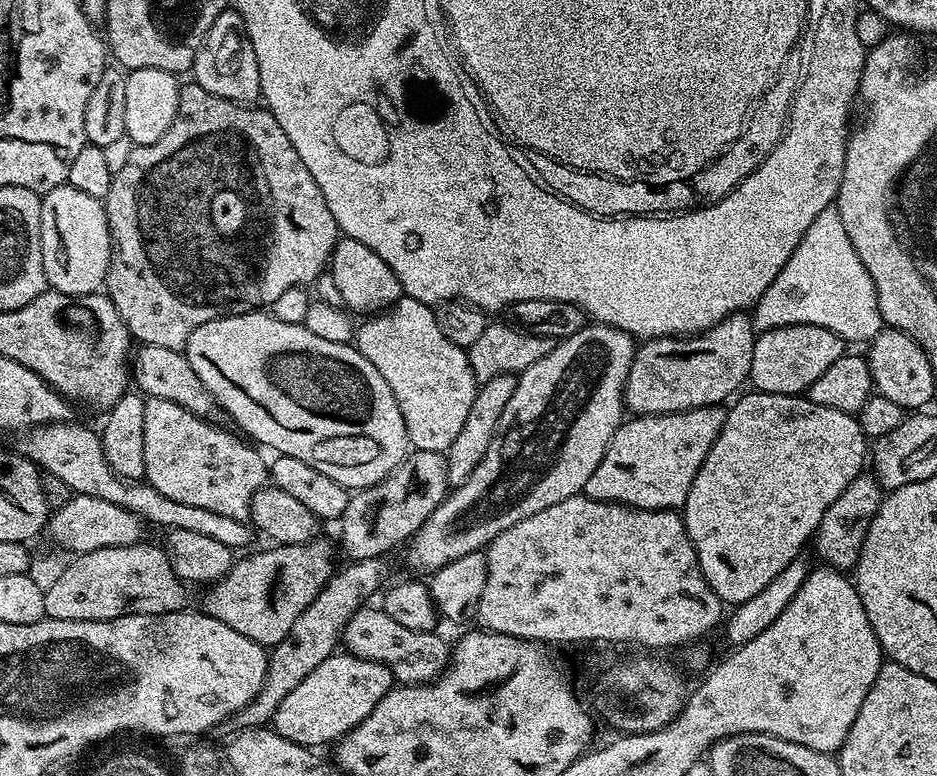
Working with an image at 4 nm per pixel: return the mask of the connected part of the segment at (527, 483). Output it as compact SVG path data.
M588 322L585 323L582 330L578 330L578 334L567 336L565 340L553 343L550 354L546 354L546 358L538 358L538 362L534 362L534 366L519 373L514 398L510 398L510 403L506 405L506 410L500 419L501 429L490 442L490 450L486 450L486 458L482 458L482 462L478 462L478 466L474 466L474 474L470 474L470 478L466 478L466 482L455 485L448 492L441 504L426 518L425 524L418 529L413 538L408 540L406 549L408 549L409 566L416 572L433 574L447 563L462 558L463 555L487 549L488 543L498 534L502 534L502 530L510 530L510 526L522 522L522 518L530 518L530 514L538 514L538 510L546 510L546 506L554 506L554 502L562 502L571 496L581 495L586 482L590 482L590 474L594 474L594 470L598 470L598 462L602 462L602 458L610 446L610 438L614 438L614 434L620 429L620 425L625 419L624 387L626 378L630 374L632 359L636 356L637 347L637 341L629 332L623 332L621 328L615 328L609 324Z

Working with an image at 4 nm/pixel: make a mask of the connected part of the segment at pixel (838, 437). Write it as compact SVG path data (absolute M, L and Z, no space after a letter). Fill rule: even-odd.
M748 390L748 393L732 409L729 407L724 417L722 430L718 434L714 446L710 446L710 454L706 454L706 462L702 462L682 509L684 525L690 534L690 542L698 554L702 574L714 590L714 594L718 594L720 601L728 606L737 606L754 598L760 590L765 589L770 582L773 582L778 574L786 569L786 566L792 563L796 555L805 551L804 543L807 540L809 543L815 537L818 526L822 522L822 514L826 514L826 510L830 510L830 506L836 501L838 494L842 494L842 490L846 490L846 486L850 486L850 482L854 482L854 478L865 471L866 457L869 452L869 441L860 429L859 419L853 413L830 410L830 406L818 406L804 394L787 396L786 394Z

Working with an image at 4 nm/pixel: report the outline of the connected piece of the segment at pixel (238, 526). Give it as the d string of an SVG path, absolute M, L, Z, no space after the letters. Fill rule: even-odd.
M61 422L43 424L37 428L23 429L15 437L15 451L32 461L37 468L47 475L66 482L70 490L77 496L97 496L106 502L114 502L114 506L122 506L141 521L161 524L164 530L195 530L198 534L206 534L206 538L215 538L222 546L239 550L251 542L254 529L248 520L239 520L226 514L214 514L214 510L206 510L202 506L186 506L186 502L174 502L174 498L166 498L166 494L158 494L154 486L146 482L125 480L106 462L104 447L99 435L91 432L84 424L77 422Z

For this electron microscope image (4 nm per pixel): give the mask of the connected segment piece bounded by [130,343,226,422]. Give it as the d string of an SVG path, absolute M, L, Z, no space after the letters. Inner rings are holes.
M141 343L131 357L130 376L135 387L145 397L166 398L166 402L174 402L182 406L182 410L190 410L190 414L201 416L203 420L209 422L220 422L225 419L224 409L214 398L214 394L210 394L210 390L202 386L202 378L194 374L194 366L190 366L188 357L183 352Z

